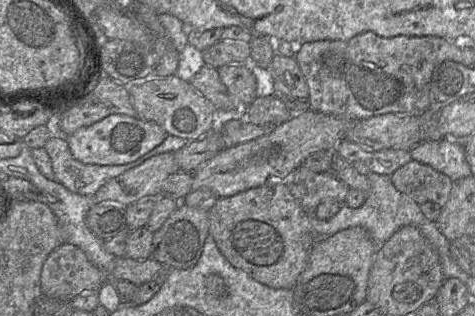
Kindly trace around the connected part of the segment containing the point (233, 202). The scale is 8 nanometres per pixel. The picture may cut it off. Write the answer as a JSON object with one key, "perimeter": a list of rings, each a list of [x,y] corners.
{"perimeter":[[[269,181],[232,196],[219,197],[208,211],[209,234],[220,252],[236,268],[256,281],[274,289],[294,288],[299,276],[307,266],[315,244],[322,238],[310,222],[308,215],[291,194],[286,181]]]}

